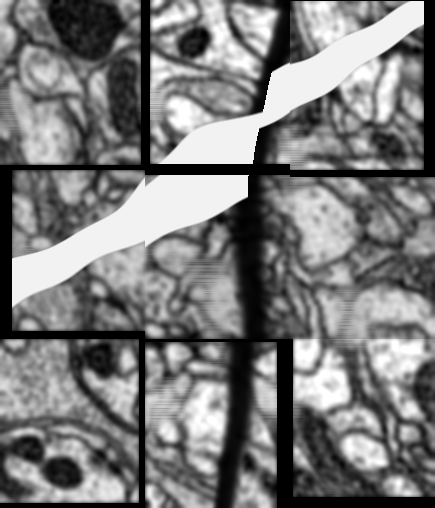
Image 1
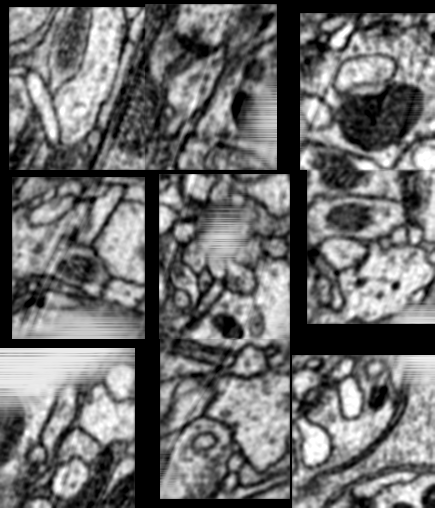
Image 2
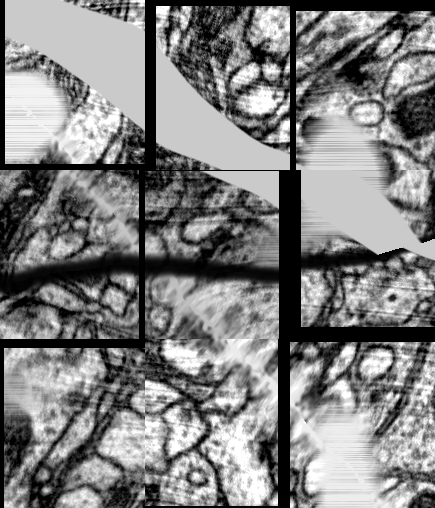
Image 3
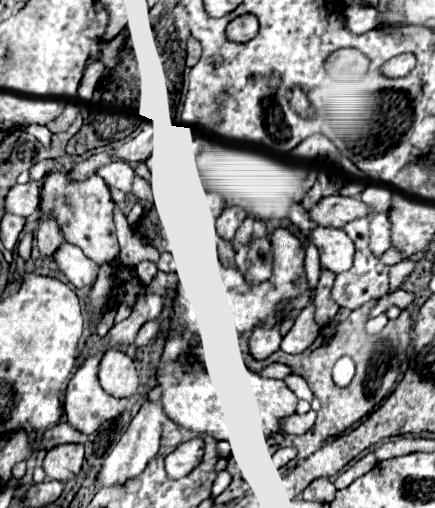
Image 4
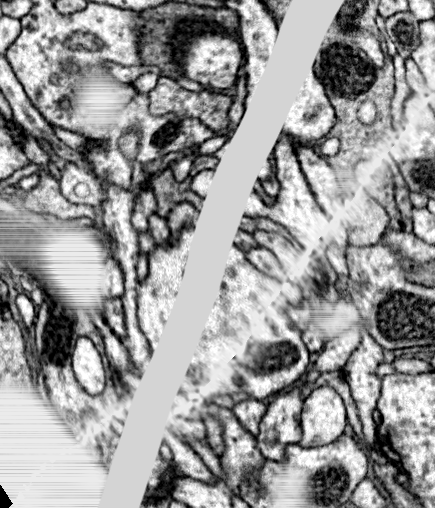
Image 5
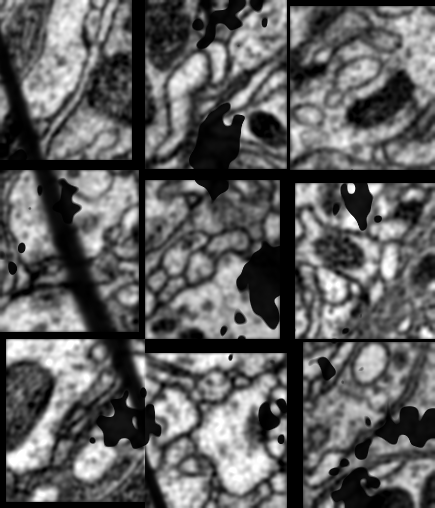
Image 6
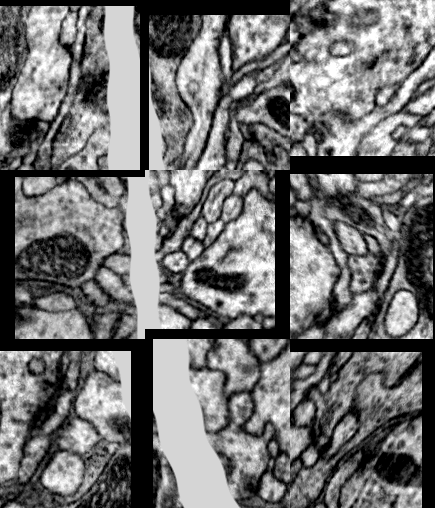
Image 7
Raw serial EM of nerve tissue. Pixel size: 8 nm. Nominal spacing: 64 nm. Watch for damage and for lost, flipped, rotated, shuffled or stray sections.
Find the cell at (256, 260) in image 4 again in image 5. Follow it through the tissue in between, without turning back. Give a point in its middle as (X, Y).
(264, 261)

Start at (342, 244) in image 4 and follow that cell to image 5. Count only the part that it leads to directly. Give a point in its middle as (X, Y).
(110, 274)

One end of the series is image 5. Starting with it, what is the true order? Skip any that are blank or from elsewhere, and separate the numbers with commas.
5, 7, 6, 3, 2, 1, 4

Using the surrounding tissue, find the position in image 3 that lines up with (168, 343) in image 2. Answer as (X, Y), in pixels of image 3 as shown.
(146, 372)

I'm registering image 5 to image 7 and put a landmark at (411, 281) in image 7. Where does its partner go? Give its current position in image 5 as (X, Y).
(70, 321)

